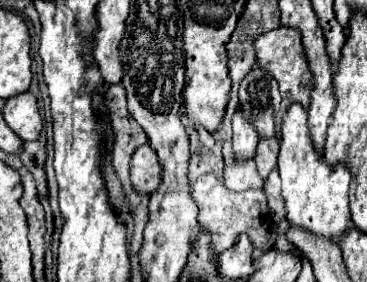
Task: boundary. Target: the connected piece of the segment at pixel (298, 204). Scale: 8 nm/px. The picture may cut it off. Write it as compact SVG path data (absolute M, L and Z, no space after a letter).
M292 104L282 122L282 144L278 156L278 170L282 178L282 198L286 204L286 220L296 224L300 230L306 230L314 236L340 242L344 232L350 228L348 212L348 184L350 172L344 166L330 168L324 158L314 150L310 132L308 132L308 114L300 104Z

